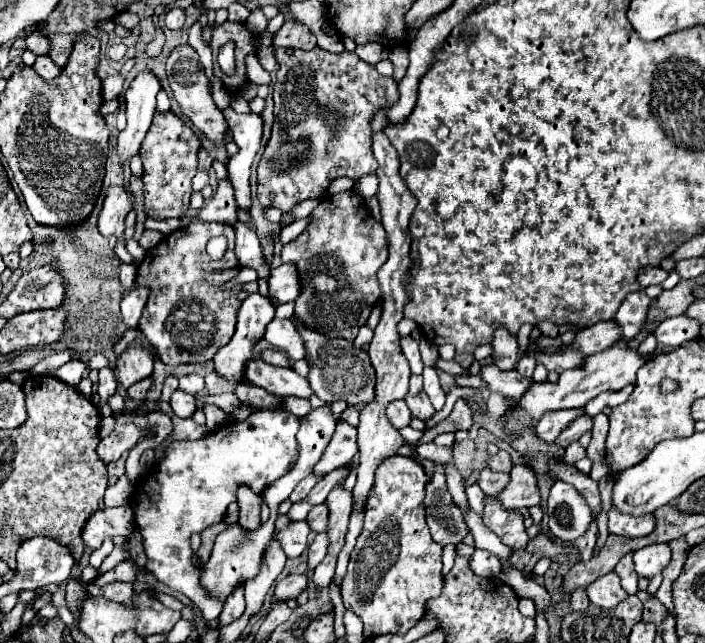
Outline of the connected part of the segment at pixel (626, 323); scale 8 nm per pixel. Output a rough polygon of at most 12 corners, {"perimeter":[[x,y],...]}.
{"perimeter":[[632,292],[614,316],[624,338],[648,328],[652,300]]}

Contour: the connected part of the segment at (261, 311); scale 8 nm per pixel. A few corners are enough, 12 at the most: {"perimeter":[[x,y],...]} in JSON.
{"perimeter":[[260,294],[242,302],[236,334],[214,356],[218,376],[242,378],[274,318]]}

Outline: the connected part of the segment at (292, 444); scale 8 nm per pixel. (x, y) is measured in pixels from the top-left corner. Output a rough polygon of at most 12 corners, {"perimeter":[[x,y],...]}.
{"perimeter":[[256,410],[176,440],[134,484],[146,570],[206,620],[190,536],[298,458],[300,418]]}

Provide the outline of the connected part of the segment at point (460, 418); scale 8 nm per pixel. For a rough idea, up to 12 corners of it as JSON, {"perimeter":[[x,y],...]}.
{"perimeter":[[464,400],[436,428],[426,430],[420,442],[432,442],[436,434],[468,430],[472,412]]}

